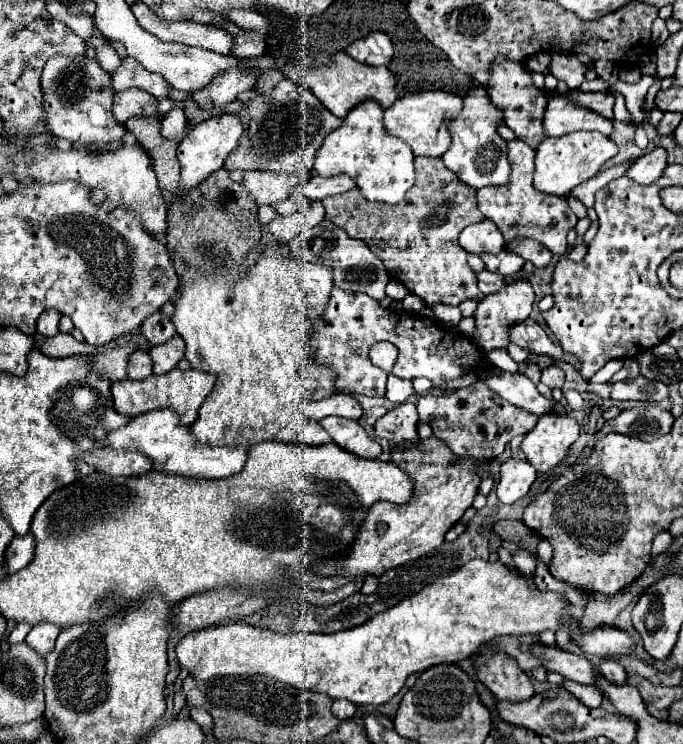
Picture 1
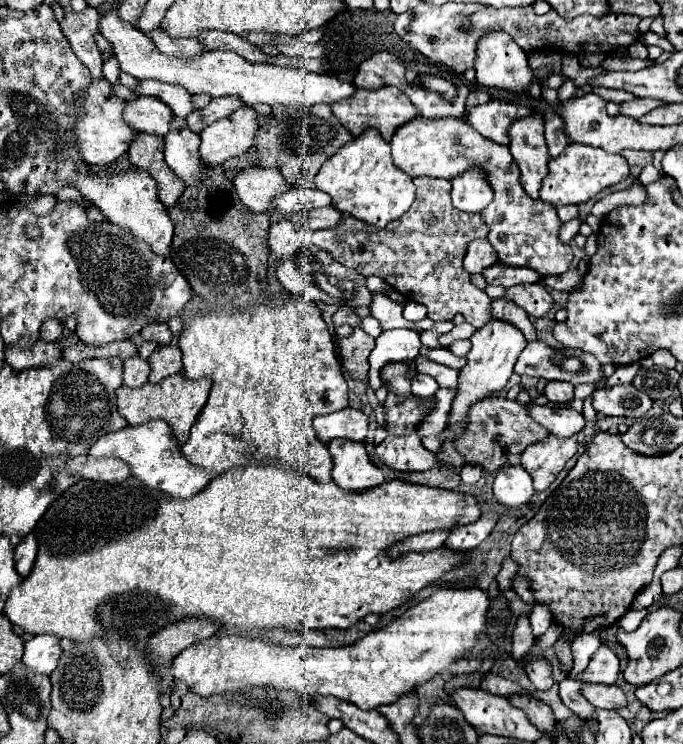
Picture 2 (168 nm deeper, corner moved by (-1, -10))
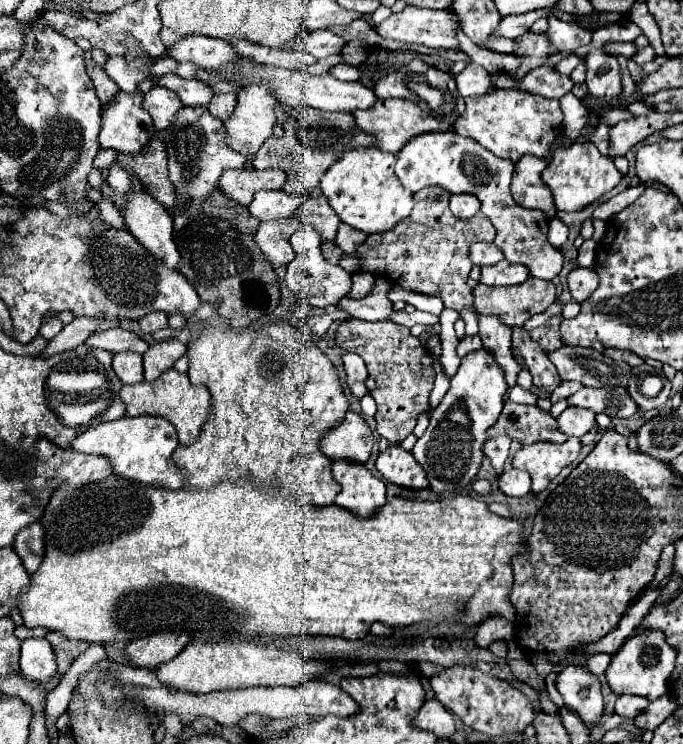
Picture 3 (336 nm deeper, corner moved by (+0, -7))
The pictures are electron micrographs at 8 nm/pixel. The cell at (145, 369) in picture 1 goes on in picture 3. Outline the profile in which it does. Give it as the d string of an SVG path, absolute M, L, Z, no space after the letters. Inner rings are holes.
M119 352L113 356L113 370L123 384L143 382L143 356L137 352Z

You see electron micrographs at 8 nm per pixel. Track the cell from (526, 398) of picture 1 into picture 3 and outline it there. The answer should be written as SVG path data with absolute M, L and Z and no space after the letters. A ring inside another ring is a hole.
M567 408L557 422L561 424L561 430L567 432L567 436L581 438L589 430L595 428L595 414L585 408Z

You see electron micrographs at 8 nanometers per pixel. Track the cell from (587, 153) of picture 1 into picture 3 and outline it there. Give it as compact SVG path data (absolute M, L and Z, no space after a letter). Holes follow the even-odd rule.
M575 142L569 148L559 148L553 152L551 162L541 174L543 182L551 188L555 196L557 210L563 212L577 212L585 206L593 204L601 196L605 196L609 190L613 190L621 182L621 174L615 168L613 160L603 156L593 142Z

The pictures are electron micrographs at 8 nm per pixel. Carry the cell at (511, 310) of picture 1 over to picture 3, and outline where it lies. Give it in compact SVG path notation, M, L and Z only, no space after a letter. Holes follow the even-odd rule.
M483 348L461 358L461 366L451 378L445 398L431 414L425 434L411 450L417 464L425 470L433 492L463 492L475 480L485 458L483 446L487 442L487 430L495 426L501 414L505 392L507 384L503 380L503 372L493 364L491 356Z

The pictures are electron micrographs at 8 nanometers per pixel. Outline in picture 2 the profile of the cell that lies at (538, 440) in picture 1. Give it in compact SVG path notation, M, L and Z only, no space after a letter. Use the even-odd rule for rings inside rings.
M548 435L540 443L534 443L534 447L528 447L522 453L522 467L532 475L534 489L544 491L568 463L568 459L576 455L576 451L578 441L574 435L566 439Z

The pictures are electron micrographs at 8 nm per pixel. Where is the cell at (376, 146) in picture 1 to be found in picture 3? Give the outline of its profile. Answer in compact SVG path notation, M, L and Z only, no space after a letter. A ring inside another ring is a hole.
M375 146L359 148L353 152L345 152L341 160L333 164L329 172L325 172L319 186L341 222L365 234L387 232L405 216L409 216L413 208L413 194L401 188L401 182L397 180L393 166L395 166L393 154L387 154Z

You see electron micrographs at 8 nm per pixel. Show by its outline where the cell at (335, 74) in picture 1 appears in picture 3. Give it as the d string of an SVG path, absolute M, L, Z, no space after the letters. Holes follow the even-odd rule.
M377 100L375 108L369 108L365 112L355 112L355 122L363 132L369 132L377 136L377 148L397 154L413 136L427 134L427 132L449 132L453 126L445 120L437 120L431 114L425 114L419 104L409 100Z

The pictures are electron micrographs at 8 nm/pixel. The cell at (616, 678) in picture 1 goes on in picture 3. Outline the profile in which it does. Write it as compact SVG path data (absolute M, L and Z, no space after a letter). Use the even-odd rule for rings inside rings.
M567 666L555 678L555 688L563 696L565 704L573 708L585 726L593 728L603 718L603 696L599 678L589 674L587 668Z

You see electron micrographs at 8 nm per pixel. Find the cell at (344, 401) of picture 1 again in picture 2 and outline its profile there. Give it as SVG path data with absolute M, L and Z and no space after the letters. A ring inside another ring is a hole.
M346 407L330 415L318 415L314 419L314 431L316 431L316 437L324 443L338 437L364 441L368 435L368 415L364 415L354 407Z

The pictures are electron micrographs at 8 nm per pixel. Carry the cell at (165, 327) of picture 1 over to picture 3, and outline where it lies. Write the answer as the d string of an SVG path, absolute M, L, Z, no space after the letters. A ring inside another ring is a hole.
M151 312L143 318L139 318L139 324L141 324L143 332L155 332L155 330L167 326L167 314L165 312Z

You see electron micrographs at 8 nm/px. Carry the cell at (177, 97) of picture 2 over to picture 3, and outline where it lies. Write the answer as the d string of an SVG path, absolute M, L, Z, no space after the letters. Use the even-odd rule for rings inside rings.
M167 74L167 76L161 76L159 82L161 86L177 92L177 96L183 100L185 106L207 106L213 98L213 88L201 80L187 80L187 78L181 78L181 76L175 76L175 74Z

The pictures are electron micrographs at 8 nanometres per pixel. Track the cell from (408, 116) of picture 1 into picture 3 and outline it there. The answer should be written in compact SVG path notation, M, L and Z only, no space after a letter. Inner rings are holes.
M435 132L413 138L397 154L395 174L413 194L427 186L441 186L451 194L475 194L481 200L481 212L497 230L495 244L505 254L505 260L527 266L533 278L553 280L563 268L563 254L547 242L547 216L537 210L525 210L513 200L509 190L513 168L513 162L491 156L475 140L457 136L457 132Z

